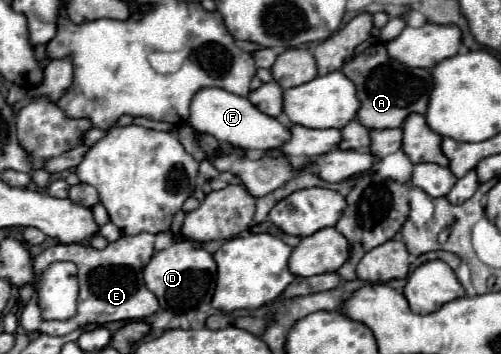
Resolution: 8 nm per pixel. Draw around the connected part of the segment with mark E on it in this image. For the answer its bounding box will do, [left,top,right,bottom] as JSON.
[21,234,159,336]

